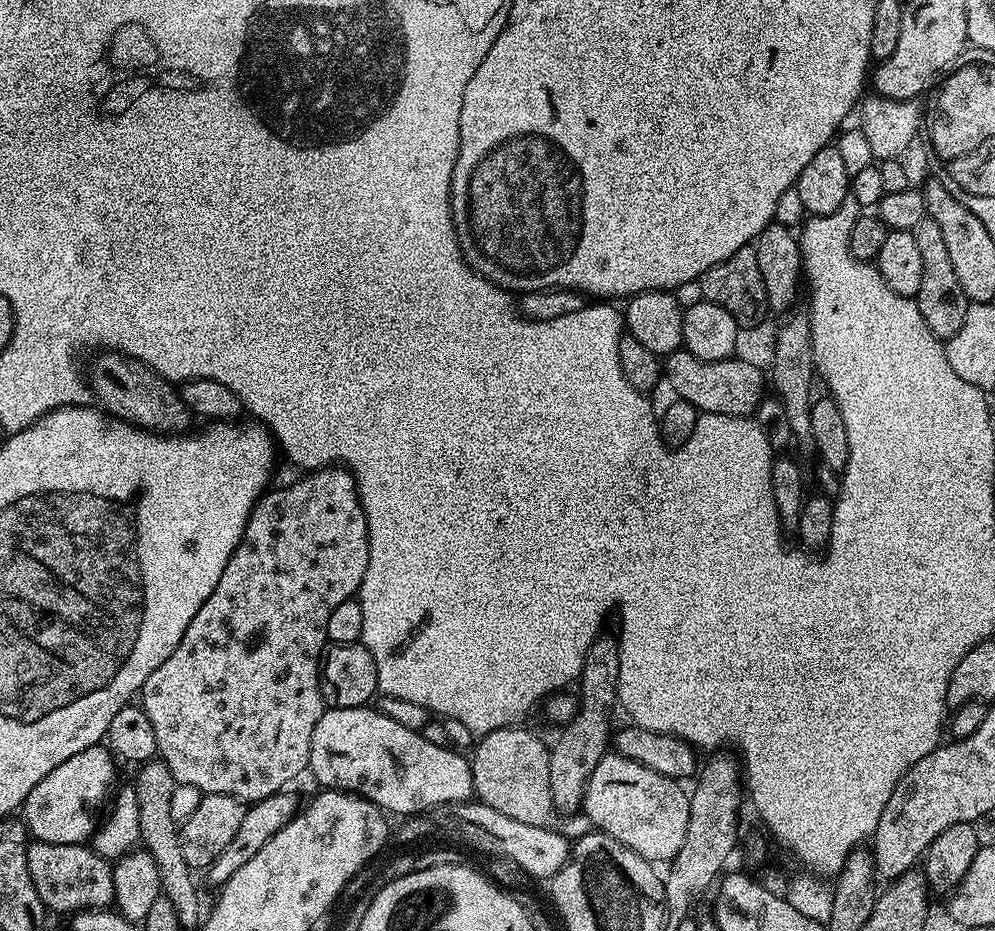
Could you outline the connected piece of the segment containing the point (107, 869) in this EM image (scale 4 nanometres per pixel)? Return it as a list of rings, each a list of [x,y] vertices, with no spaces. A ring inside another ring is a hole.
[[[36,840],[28,845],[26,866],[45,909],[71,914],[85,908],[106,908],[115,901],[112,864],[84,844],[47,844]]]

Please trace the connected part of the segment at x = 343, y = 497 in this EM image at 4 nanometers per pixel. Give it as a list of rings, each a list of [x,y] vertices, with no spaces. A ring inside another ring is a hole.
[[[317,468],[301,476],[304,477],[294,481],[289,488],[269,491],[260,497],[250,514],[240,545],[234,550],[230,562],[226,562],[226,570],[222,570],[218,586],[214,586],[214,594],[206,598],[202,610],[194,614],[194,622],[186,626],[186,634],[182,634],[182,642],[178,642],[174,654],[170,654],[170,658],[166,658],[166,662],[146,678],[142,689],[142,707],[154,726],[159,759],[169,768],[177,785],[197,788],[200,794],[222,794],[233,796],[235,800],[255,802],[285,791],[295,776],[305,775],[310,758],[310,738],[314,734],[314,726],[318,726],[318,718],[326,711],[320,693],[320,661],[329,643],[326,622],[330,622],[330,614],[335,608],[359,593],[360,583],[368,569],[368,519],[356,493],[356,479],[347,468]]]

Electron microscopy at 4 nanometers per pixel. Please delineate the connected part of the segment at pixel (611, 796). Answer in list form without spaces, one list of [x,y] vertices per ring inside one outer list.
[[[612,750],[600,759],[598,766],[594,766],[594,774],[590,774],[586,782],[582,812],[583,815],[588,815],[588,820],[592,823],[589,825],[593,829],[622,842],[642,858],[653,862],[670,862],[678,854],[678,850],[682,850],[682,841],[686,839],[686,822],[690,822],[689,793],[683,792],[680,787],[669,776],[658,774],[658,770],[650,770],[642,766],[642,762],[634,762]]]

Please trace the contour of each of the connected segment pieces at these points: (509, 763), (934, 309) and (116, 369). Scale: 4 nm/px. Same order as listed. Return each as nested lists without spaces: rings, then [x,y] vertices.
[[[524,726],[494,730],[479,737],[470,752],[475,799],[515,821],[538,827],[547,825],[548,819],[554,816],[548,750],[549,745],[527,732]]]
[[[925,214],[912,233],[914,242],[918,242],[918,251],[922,254],[922,286],[914,297],[916,305],[918,310],[922,310],[922,318],[926,318],[926,326],[930,326],[935,336],[950,337],[962,326],[970,301],[966,294],[962,294],[962,286],[958,286],[954,265],[950,263],[950,253],[946,251],[946,241],[942,239],[938,222]]]
[[[115,350],[105,351],[92,364],[92,373],[89,371],[86,376],[86,383],[92,389],[95,403],[109,416],[117,416],[128,424],[133,424],[136,428],[142,428],[146,432],[157,434],[184,434],[189,431],[188,423],[194,420],[187,406],[182,402],[179,391],[164,377],[147,366],[140,360],[132,356],[125,356],[122,352]]]

